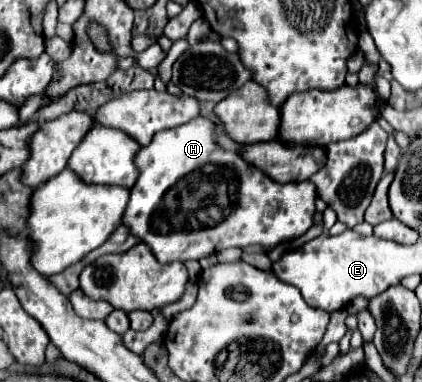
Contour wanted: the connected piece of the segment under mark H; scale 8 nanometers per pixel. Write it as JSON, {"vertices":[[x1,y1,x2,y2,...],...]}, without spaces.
{"vertices":[[195,117,175,129,159,131,151,145,139,151,135,165,139,165,139,181,131,189,131,201,123,215,123,225,147,243,163,265,187,259,199,261,231,247,243,249,247,245,261,245,265,251,271,251,279,243,305,235,313,223,317,199,315,185,311,181,277,183,239,157,239,153,221,149,215,141,215,123,207,117]]}

